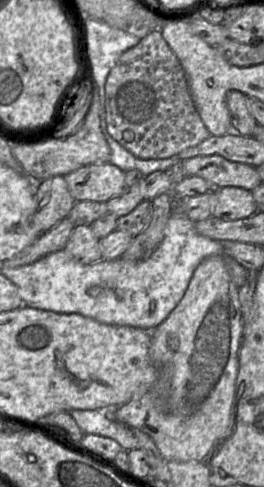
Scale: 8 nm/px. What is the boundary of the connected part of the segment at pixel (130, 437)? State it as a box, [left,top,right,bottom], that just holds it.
[69,410,140,451]

